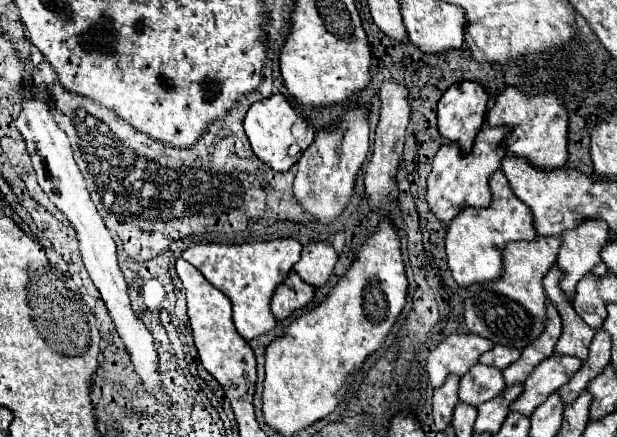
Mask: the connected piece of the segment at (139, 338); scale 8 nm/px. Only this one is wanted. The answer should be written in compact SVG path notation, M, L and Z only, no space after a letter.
M24 96L22 112L16 118L16 128L20 130L20 134L26 142L26 148L30 152L32 168L36 172L36 180L38 180L40 188L48 194L48 198L56 204L56 208L70 220L70 224L76 230L82 262L84 262L92 282L100 290L102 300L106 302L106 306L110 310L110 316L116 324L116 330L118 330L120 338L126 344L126 350L130 352L130 358L132 358L132 364L134 364L138 376L142 378L142 382L144 382L144 386L150 394L156 394L158 400L164 406L172 406L168 396L160 388L158 354L154 350L154 338L130 308L128 286L124 282L124 276L122 276L118 260L116 260L116 244L114 244L112 236L108 234L108 230L104 226L104 220L100 218L94 202L90 200L90 192L86 188L84 176L80 174L76 162L72 158L72 148L70 148L66 132L54 122L54 116L52 116L52 110L50 110L48 102L40 96Z

